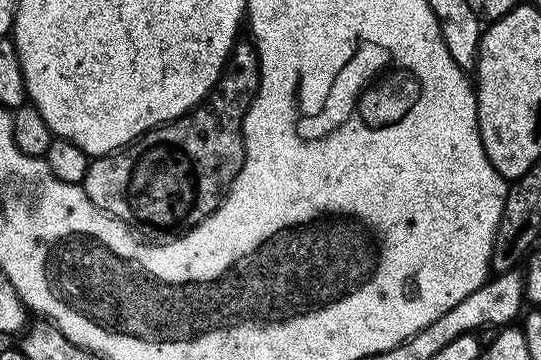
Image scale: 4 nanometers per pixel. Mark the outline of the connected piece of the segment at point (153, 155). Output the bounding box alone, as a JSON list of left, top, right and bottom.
[80,40,258,232]

